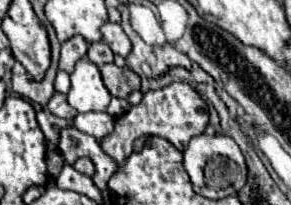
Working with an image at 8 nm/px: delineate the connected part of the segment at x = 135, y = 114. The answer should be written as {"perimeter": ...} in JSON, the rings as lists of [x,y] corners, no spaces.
{"perimeter":[[[173,82],[165,88],[145,92],[141,104],[131,106],[131,110],[125,116],[117,118],[115,130],[111,134],[103,136],[99,140],[99,144],[101,144],[103,152],[111,160],[115,160],[117,166],[121,168],[127,162],[127,156],[131,156],[131,146],[133,146],[135,138],[139,138],[143,134],[155,134],[155,136],[169,140],[171,144],[175,144],[175,148],[179,148],[179,152],[183,152],[191,138],[205,132],[207,122],[209,122],[209,110],[207,110],[207,104],[199,98],[199,94],[185,82]]]}

